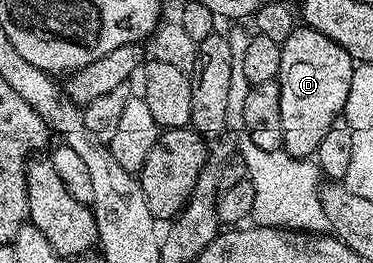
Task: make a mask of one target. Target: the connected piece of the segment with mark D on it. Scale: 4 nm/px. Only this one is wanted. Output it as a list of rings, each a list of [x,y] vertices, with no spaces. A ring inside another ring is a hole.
[[[298,25],[296,30],[281,43],[281,99],[279,100],[279,117],[283,119],[283,149],[296,158],[308,159],[316,155],[319,144],[323,144],[323,136],[327,136],[327,128],[337,118],[342,117],[347,104],[347,92],[351,92],[351,76],[355,69],[355,61],[335,40],[329,39],[319,31],[307,25]]]

